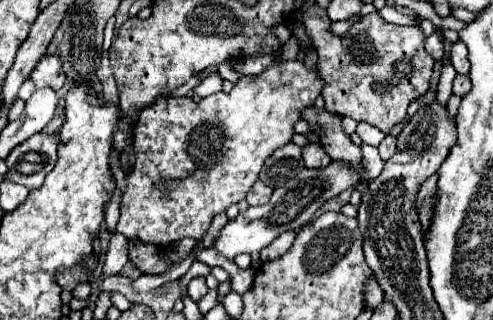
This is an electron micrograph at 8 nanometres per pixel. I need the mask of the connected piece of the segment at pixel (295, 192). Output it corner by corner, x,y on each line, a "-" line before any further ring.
331,163
327,169
303,169
295,179
287,181
283,187
277,187
271,201
257,207
247,207
241,211
235,219
229,219
227,225
219,231
219,235
213,241
213,249
217,249
219,255
233,261
239,253
259,253
267,245
271,245
279,233
283,231
299,231
303,225
313,221
319,207
341,193
343,189
355,187
359,183
361,175
357,175
355,169
339,163

